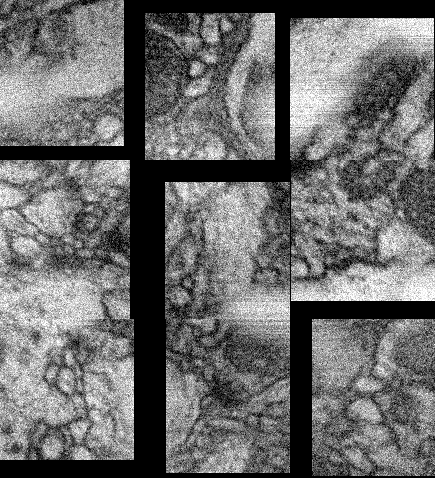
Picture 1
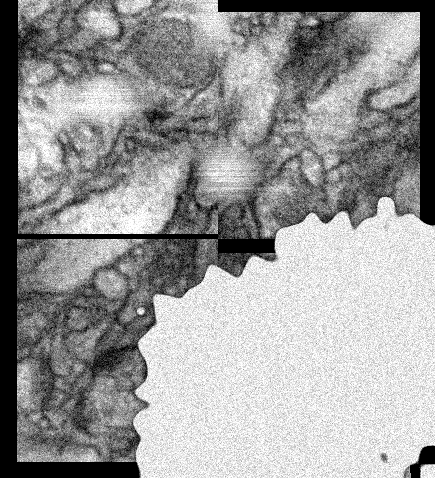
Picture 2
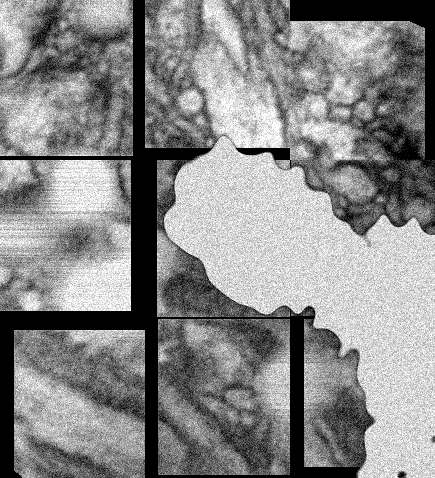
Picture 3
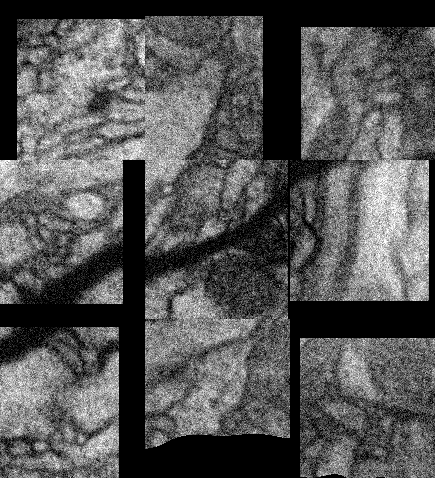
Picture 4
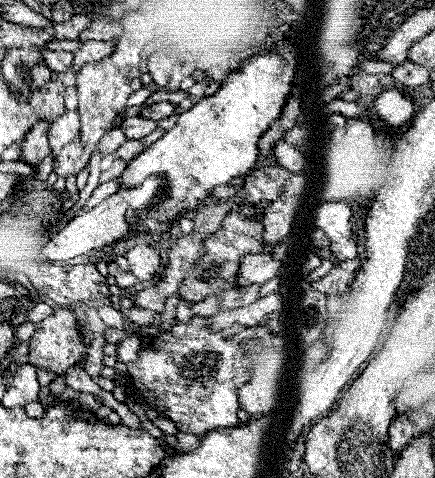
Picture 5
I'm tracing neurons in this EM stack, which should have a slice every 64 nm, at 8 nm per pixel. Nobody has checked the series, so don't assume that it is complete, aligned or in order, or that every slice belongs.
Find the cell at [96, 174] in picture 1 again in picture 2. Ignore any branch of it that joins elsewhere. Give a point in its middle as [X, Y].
[83, 343]

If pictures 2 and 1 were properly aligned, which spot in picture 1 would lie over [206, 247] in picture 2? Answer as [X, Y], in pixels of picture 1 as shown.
[414, 93]

